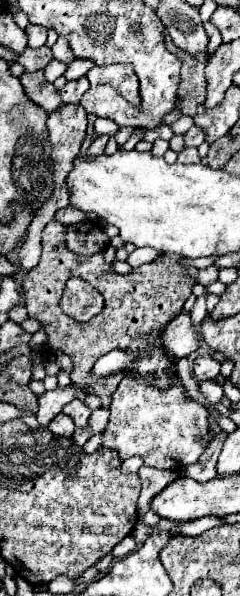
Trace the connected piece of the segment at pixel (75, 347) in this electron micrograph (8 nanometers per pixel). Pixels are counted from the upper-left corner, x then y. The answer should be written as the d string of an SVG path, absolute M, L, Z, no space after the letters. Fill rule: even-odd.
M56 220L46 224L42 230L42 258L34 270L24 274L20 288L24 294L24 304L28 310L28 316L38 320L42 330L46 332L46 350L52 348L58 352L64 352L72 358L74 368L72 370L72 384L86 390L86 394L94 394L102 400L102 408L110 406L112 392L116 390L116 384L130 374L140 374L142 378L148 378L150 384L164 390L170 384L170 374L176 372L176 360L168 354L164 354L156 342L156 338L162 334L166 324L174 320L180 312L188 296L192 294L194 280L188 280L184 276L182 264L176 260L178 256L158 256L154 262L148 262L140 268L134 268L134 272L122 276L112 270L110 264L106 264L104 254L96 256L76 256L68 252L64 246L64 226ZM68 278L82 278L90 280L90 284L104 296L104 308L98 316L86 324L80 324L60 310L59 301L62 297ZM112 350L126 350L126 352L140 352L140 360L136 366L132 366L126 372L120 372L110 378L94 378L90 374L90 368L94 362L112 352Z

